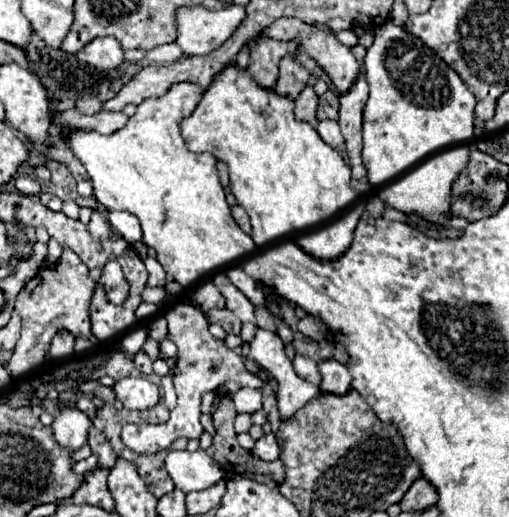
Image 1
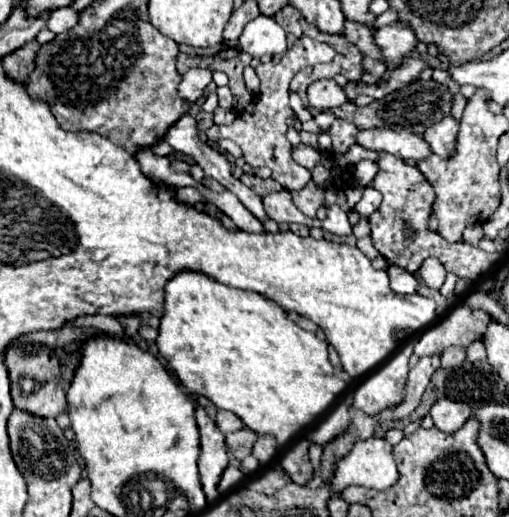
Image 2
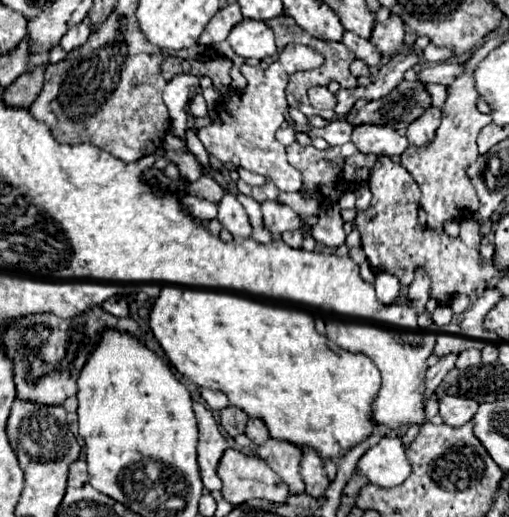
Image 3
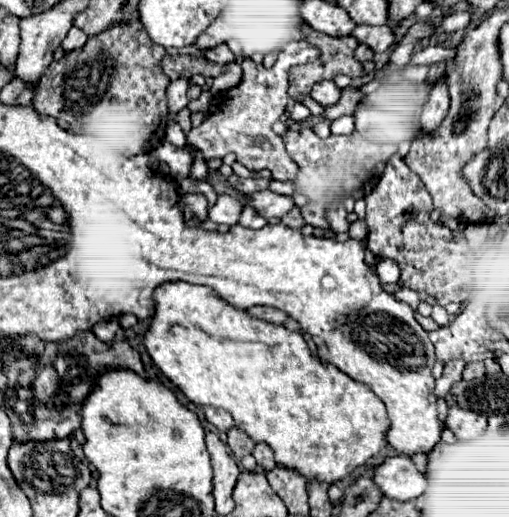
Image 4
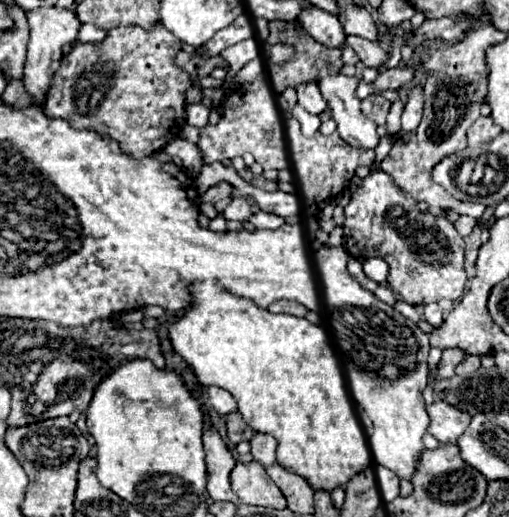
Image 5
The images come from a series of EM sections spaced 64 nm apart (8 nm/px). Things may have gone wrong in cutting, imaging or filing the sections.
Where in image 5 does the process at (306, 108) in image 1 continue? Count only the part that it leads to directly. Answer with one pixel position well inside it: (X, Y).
(264, 449)

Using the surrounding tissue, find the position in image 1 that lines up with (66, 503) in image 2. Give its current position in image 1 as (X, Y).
(502, 103)

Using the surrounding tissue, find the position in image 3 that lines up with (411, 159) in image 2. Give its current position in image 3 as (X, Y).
(397, 157)

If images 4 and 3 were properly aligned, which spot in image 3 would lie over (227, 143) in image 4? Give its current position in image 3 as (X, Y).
(231, 148)

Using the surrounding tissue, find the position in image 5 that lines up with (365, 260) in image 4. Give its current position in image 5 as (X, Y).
(347, 261)

